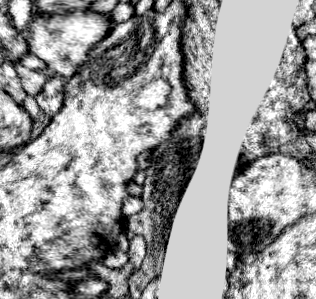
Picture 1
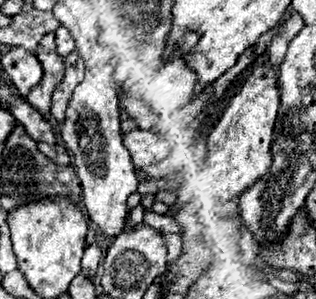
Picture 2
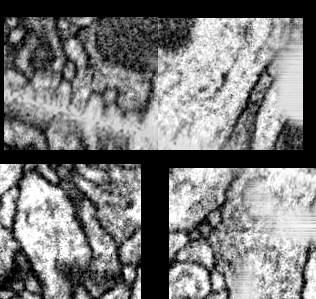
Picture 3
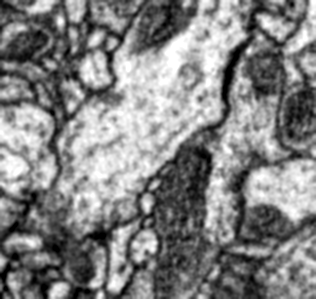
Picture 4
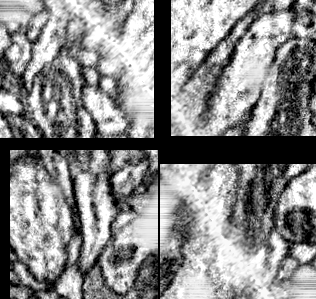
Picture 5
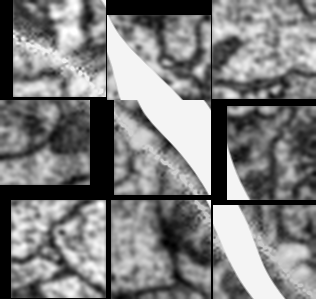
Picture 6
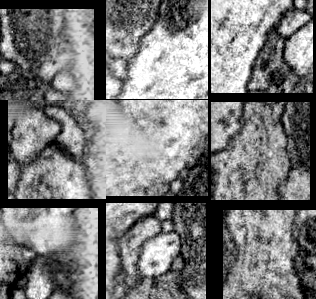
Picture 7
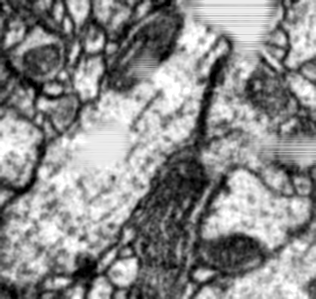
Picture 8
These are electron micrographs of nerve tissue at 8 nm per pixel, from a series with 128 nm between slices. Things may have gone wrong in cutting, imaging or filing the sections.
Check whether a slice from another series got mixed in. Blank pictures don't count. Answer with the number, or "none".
6

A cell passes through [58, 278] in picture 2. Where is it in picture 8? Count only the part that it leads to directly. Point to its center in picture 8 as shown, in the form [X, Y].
[8, 146]

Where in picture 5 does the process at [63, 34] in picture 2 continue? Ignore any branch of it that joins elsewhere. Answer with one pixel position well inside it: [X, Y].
[38, 22]

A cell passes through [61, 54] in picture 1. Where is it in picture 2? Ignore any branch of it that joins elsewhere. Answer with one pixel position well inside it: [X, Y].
[144, 148]

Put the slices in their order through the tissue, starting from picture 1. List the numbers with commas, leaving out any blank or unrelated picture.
1, 8, 4, 7, 3, 5, 2

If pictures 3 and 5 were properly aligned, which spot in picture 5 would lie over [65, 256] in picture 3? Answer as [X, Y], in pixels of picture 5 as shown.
[42, 215]

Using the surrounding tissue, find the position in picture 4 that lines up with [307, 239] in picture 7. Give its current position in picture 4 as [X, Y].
[273, 229]

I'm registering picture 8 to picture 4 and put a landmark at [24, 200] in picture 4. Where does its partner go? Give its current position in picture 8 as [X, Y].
[6, 216]

